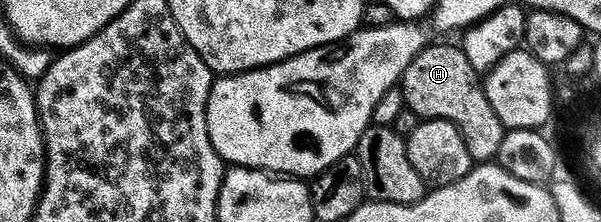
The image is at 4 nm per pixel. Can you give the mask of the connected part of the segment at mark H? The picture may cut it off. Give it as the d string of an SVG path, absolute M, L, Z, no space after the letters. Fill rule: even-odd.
M436 42L426 45L414 60L406 68L406 72L400 77L398 91L404 97L404 102L408 105L408 110L412 114L417 114L417 119L423 120L433 118L434 120L450 120L458 132L462 132L462 140L466 140L466 148L470 148L470 156L473 163L488 164L495 159L498 148L502 145L502 136L506 127L502 120L498 120L498 112L490 108L490 100L486 100L482 74L476 71L470 61L466 58L466 52L460 44L451 46L448 42Z

